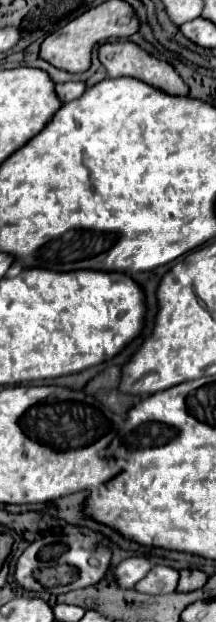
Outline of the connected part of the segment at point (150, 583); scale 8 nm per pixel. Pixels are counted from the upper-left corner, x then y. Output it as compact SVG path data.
M155 565L145 579L141 579L135 589L149 595L161 595L161 593L173 593L177 589L179 571L165 565Z

